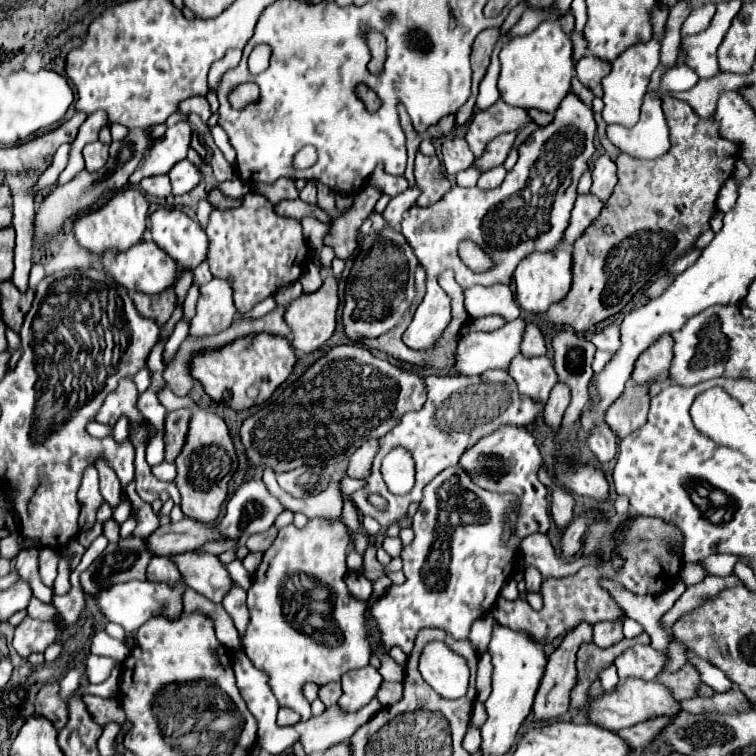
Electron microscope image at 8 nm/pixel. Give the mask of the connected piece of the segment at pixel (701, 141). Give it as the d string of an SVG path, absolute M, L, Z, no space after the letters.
M662 101L666 121L670 125L672 147L668 153L656 159L638 159L628 153L620 153L618 165L618 185L606 201L600 217L582 233L574 243L572 251L572 289L564 301L552 305L546 319L554 325L570 325L576 333L584 333L596 323L616 315L626 307L626 303L644 289L652 277L662 275L678 257L690 251L698 235L710 229L710 217L716 213L716 199L722 183L732 177L734 165L740 159L740 145L722 137L714 115L702 119L684 101Z

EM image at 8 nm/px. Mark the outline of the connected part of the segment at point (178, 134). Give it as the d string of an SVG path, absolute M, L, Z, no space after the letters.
M178 123L166 131L166 135L152 143L152 147L144 153L138 169L130 175L130 183L138 185L144 177L162 175L172 169L174 163L186 159L190 145L190 123Z

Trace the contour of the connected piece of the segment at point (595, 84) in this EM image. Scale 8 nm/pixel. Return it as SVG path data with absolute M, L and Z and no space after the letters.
M586 55L576 63L578 79L592 89L596 97L602 97L602 79L610 73L610 63L602 61L594 55Z

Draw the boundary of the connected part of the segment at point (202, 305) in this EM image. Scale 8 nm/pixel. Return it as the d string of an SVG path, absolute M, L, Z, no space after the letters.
M212 279L200 287L196 315L190 323L190 335L212 335L230 327L236 317L230 279Z

